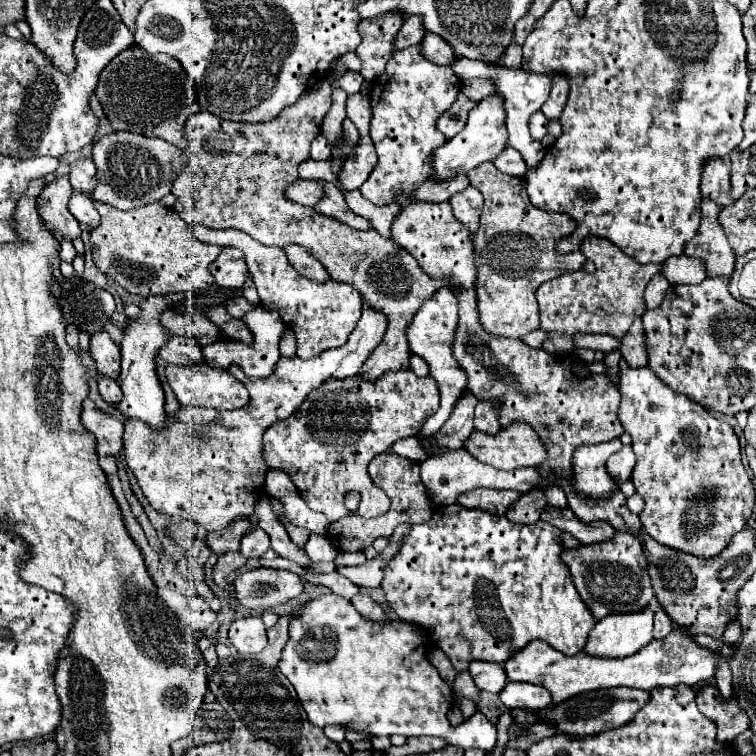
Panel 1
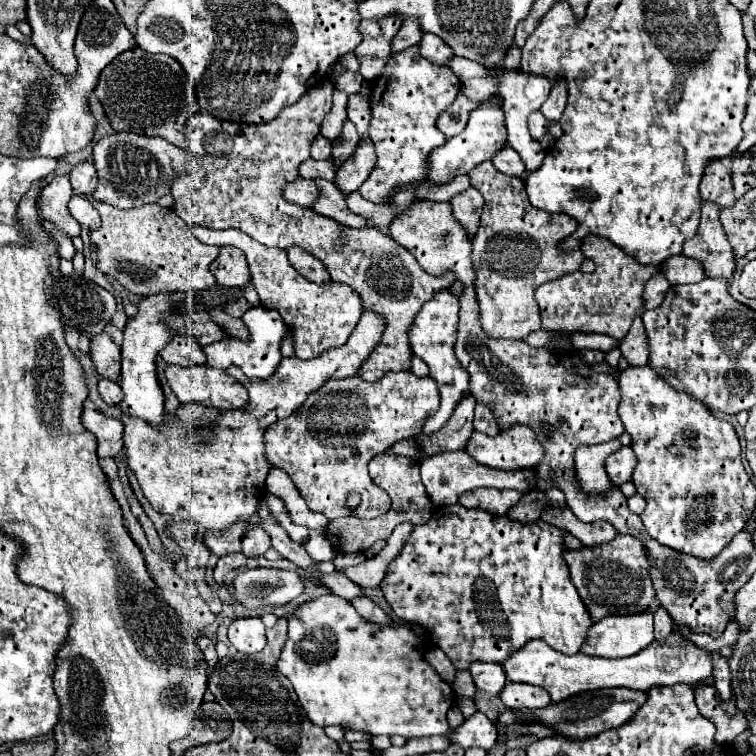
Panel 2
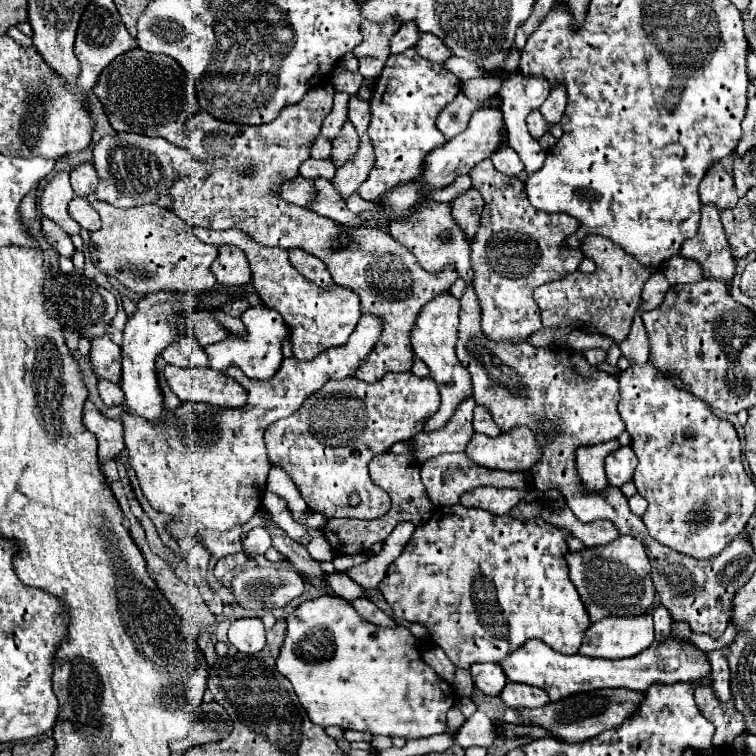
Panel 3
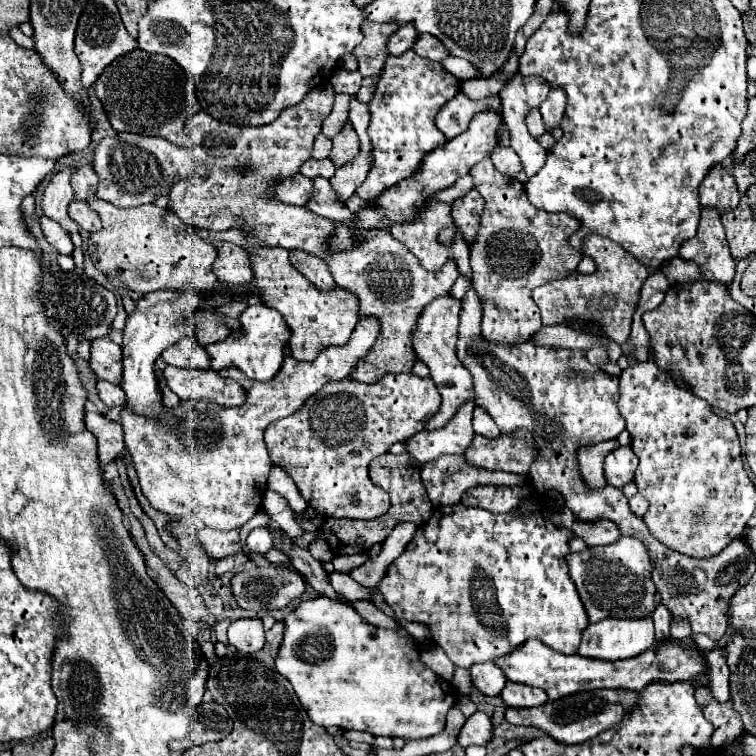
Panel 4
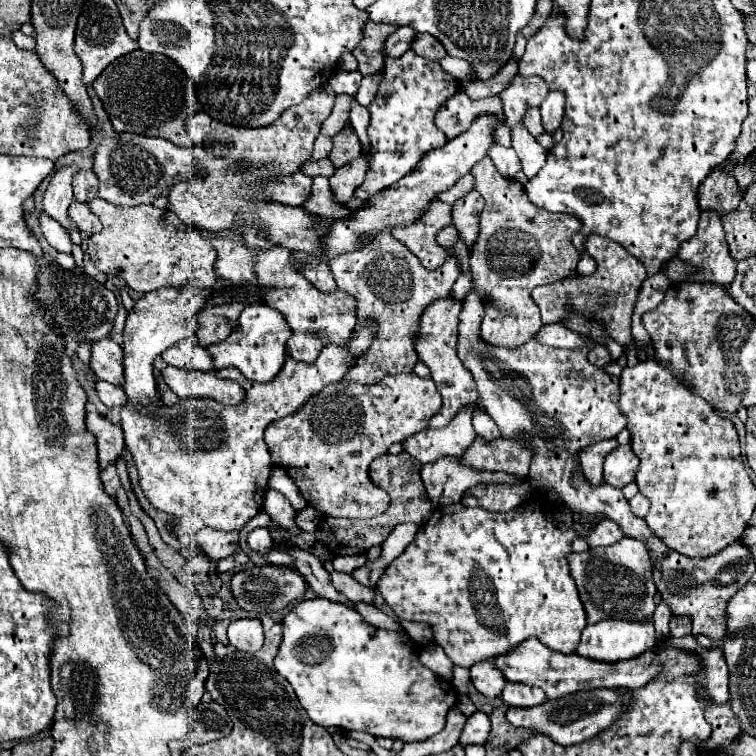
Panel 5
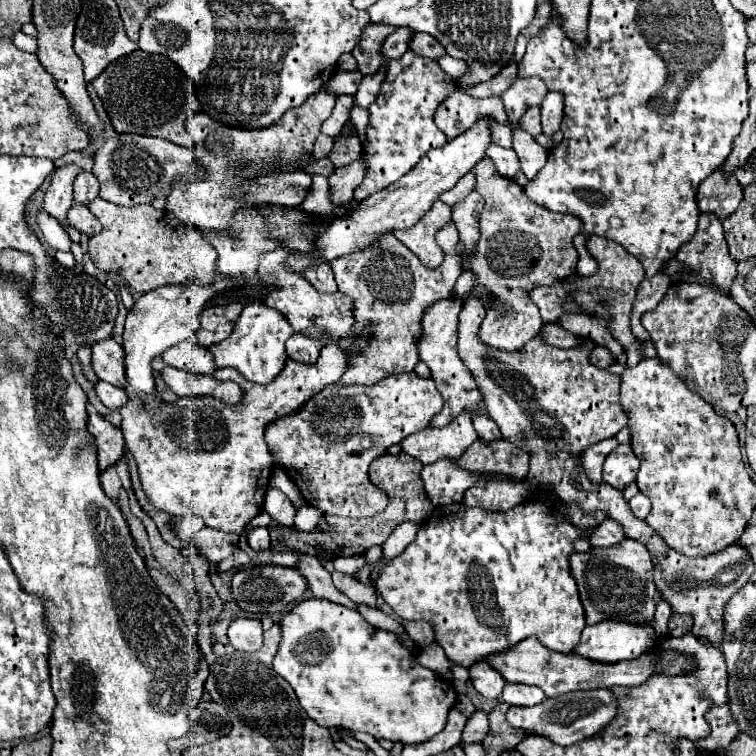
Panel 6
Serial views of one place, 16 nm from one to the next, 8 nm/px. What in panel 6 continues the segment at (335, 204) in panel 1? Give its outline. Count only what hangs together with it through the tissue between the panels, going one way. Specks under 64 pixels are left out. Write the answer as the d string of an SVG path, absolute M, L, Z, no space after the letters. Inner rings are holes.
M314 174L312 176L312 186L304 198L304 202L300 206L296 206L298 210L304 212L312 212L312 214L328 214L332 210L332 202L328 202L328 180L326 176Z

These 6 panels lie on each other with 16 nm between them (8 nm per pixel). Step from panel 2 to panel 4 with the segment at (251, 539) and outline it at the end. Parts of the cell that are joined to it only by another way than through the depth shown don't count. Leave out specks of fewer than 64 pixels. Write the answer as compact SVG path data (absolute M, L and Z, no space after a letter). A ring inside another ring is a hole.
M254 528L246 538L246 548L256 554L266 554L272 548L272 536L268 528Z

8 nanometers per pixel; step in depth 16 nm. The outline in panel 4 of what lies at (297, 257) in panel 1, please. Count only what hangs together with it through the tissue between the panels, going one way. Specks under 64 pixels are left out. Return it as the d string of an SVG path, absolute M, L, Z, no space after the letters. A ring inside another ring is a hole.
M294 250L290 252L290 256L300 256L300 260L308 260L308 264L304 264L304 268L300 268L300 272L320 290L334 290L336 282L328 270L328 264L316 256L310 256L306 252Z

